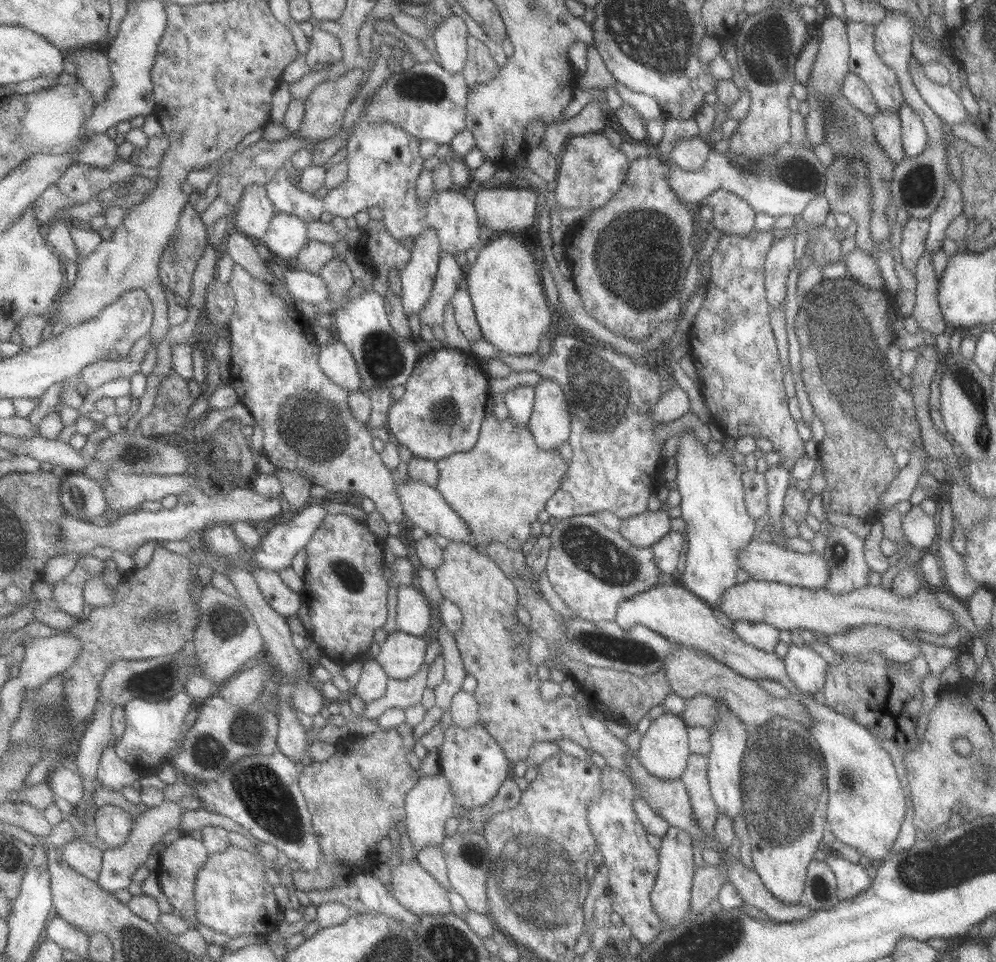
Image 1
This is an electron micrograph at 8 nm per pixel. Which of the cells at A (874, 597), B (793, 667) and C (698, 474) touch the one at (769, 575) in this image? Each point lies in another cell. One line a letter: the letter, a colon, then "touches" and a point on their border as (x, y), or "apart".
A: touches (786, 584)
B: apart
C: touches (737, 554)

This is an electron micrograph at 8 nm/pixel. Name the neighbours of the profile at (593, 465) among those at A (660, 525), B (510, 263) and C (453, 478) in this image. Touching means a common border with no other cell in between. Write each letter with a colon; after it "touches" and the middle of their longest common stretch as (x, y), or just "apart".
A: touches (631, 514)
B: touches (514, 355)
C: touches (560, 485)

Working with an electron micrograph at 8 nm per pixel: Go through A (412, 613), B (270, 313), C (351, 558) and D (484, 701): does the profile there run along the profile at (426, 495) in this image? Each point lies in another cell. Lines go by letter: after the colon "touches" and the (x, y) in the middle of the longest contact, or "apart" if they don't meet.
A: apart
B: touches (398, 494)
C: apart
D: touches (462, 541)

